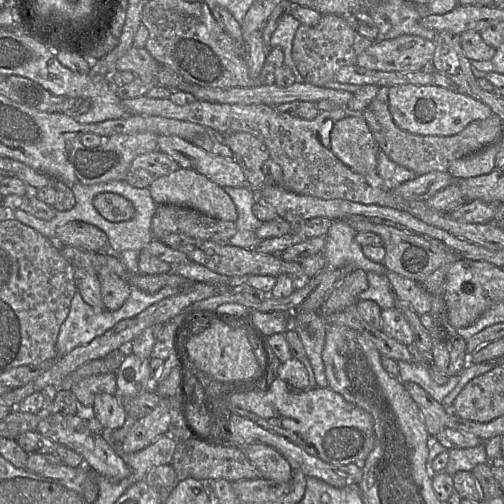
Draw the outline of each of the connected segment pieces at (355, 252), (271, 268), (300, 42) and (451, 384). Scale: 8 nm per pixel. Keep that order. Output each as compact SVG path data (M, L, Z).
M334 220L327 235L323 250L327 267L362 269L378 275L387 275L388 271L383 263L370 260L357 243L355 230L344 220Z
M170 233L159 241L175 250L183 252L188 260L203 265L218 274L232 278L243 278L250 275L270 275L277 277L281 274L286 274L292 279L295 290L303 288L311 280L311 277L303 271L300 263L284 261L278 255L262 254L255 252L253 249L201 240L182 233Z
M325 14L322 15L319 23L315 26L299 25L292 42L292 59L305 83L323 87L326 83L335 81L335 75L342 67L355 65L358 56L373 42L371 39L353 30L342 16Z
M397 361L399 366L399 379L403 383L416 383L426 390L436 401L443 399L456 387L460 380L460 374L450 376L447 383L440 385L431 377L429 369L417 362Z

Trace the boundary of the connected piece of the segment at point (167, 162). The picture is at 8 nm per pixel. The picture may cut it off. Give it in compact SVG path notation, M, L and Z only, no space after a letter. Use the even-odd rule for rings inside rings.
M156 150L138 155L132 161L124 181L136 188L148 188L156 179L179 168L179 164L170 156Z

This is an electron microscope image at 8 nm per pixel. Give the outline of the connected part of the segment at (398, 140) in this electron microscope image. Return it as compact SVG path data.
M379 87L375 98L362 112L362 117L366 120L380 149L393 162L415 172L418 176L435 171L445 172L454 161L502 140L503 122L496 114L473 121L460 133L452 136L423 136L402 130L395 124L389 111L389 88Z

